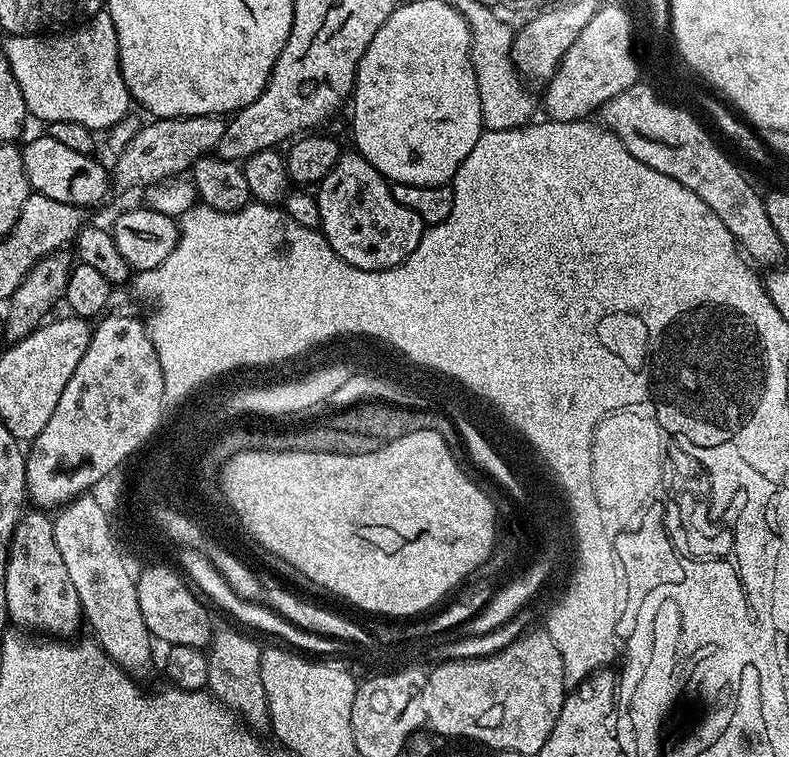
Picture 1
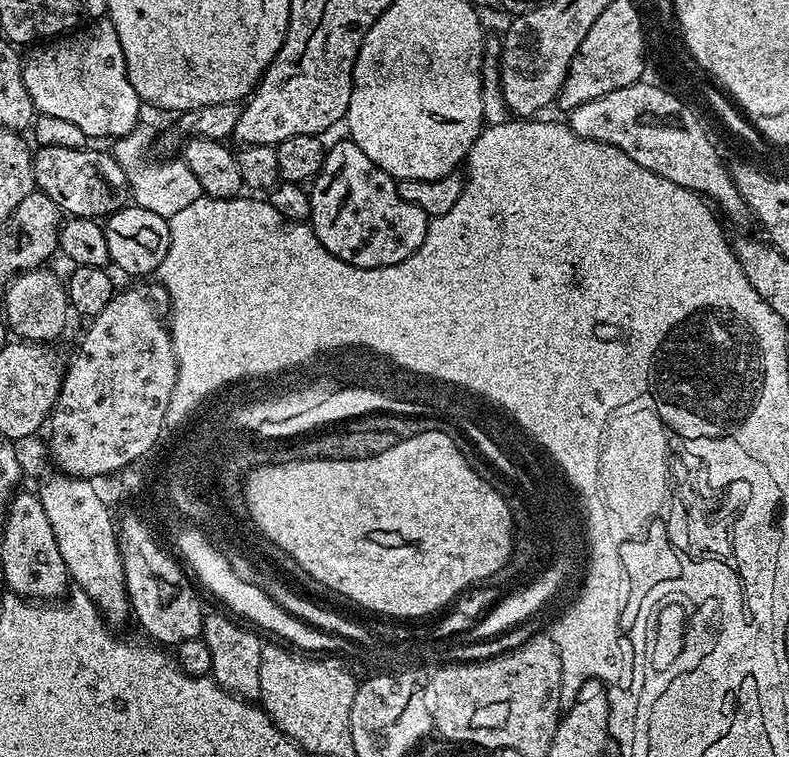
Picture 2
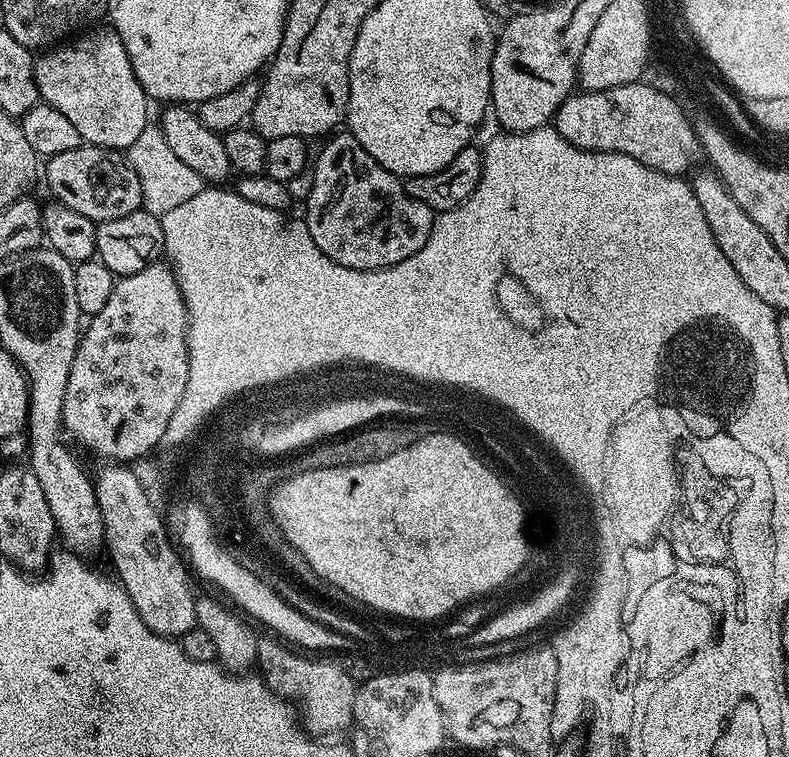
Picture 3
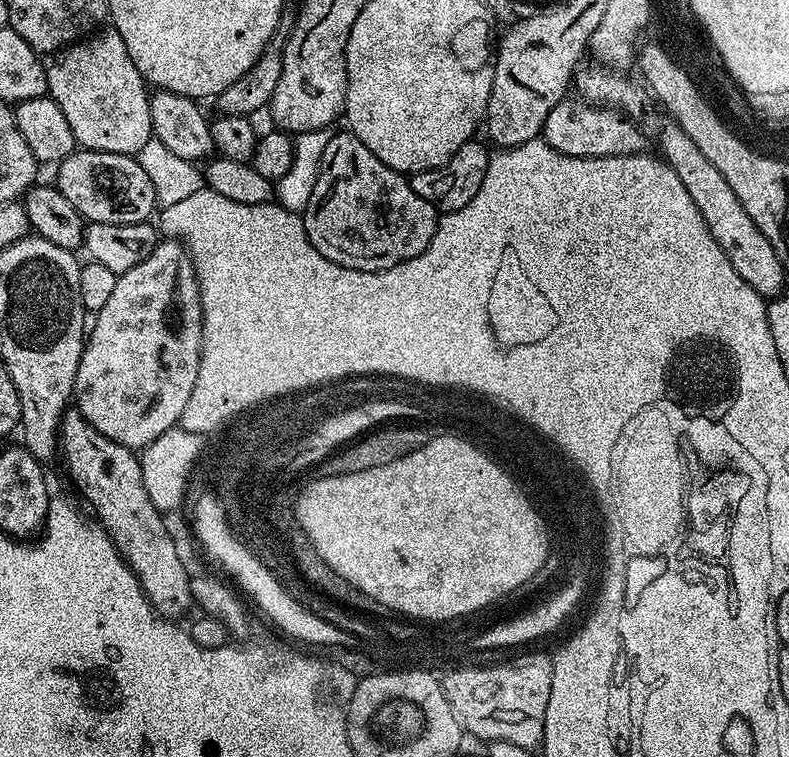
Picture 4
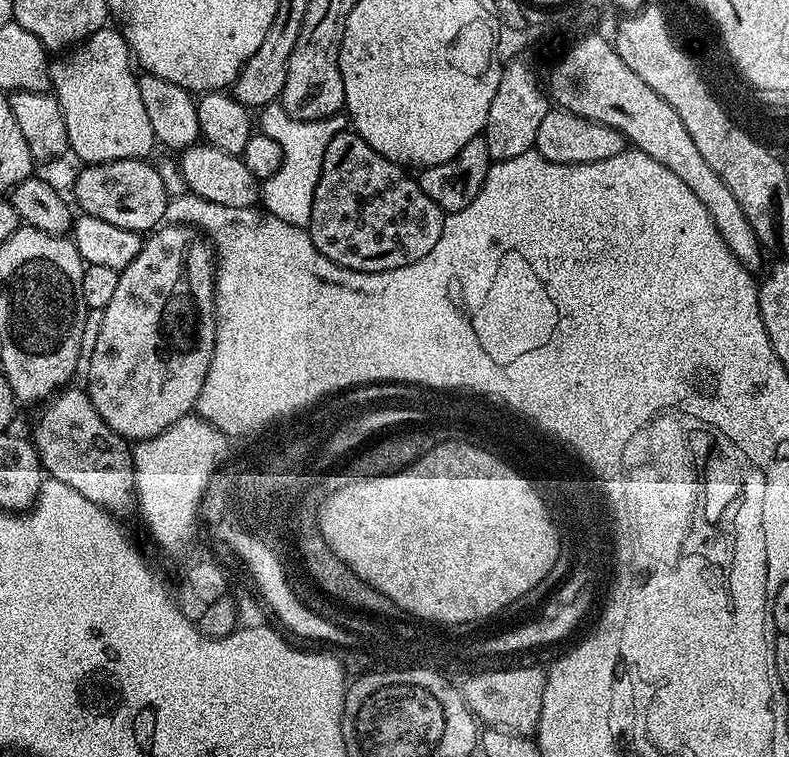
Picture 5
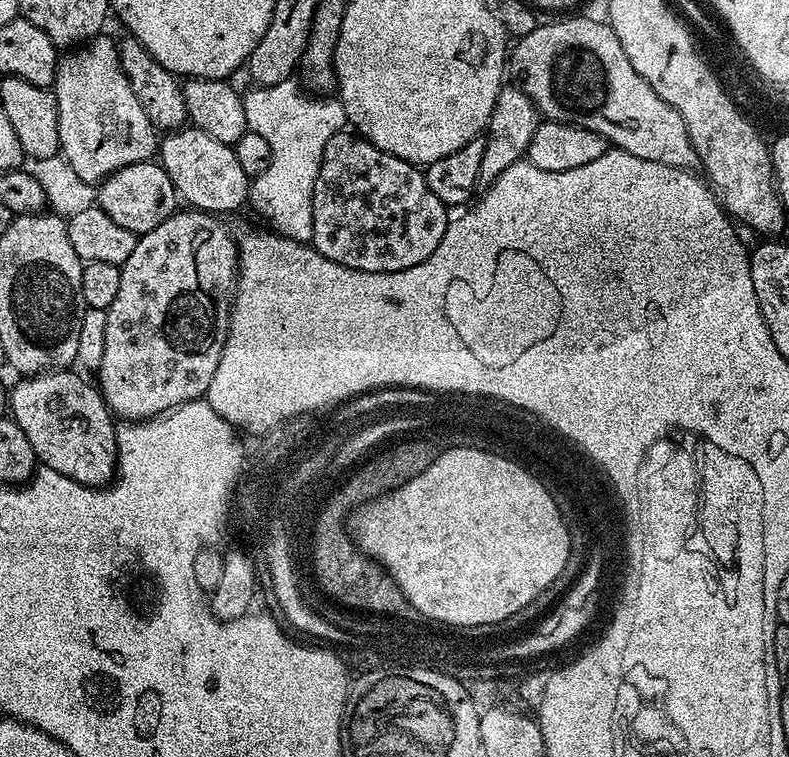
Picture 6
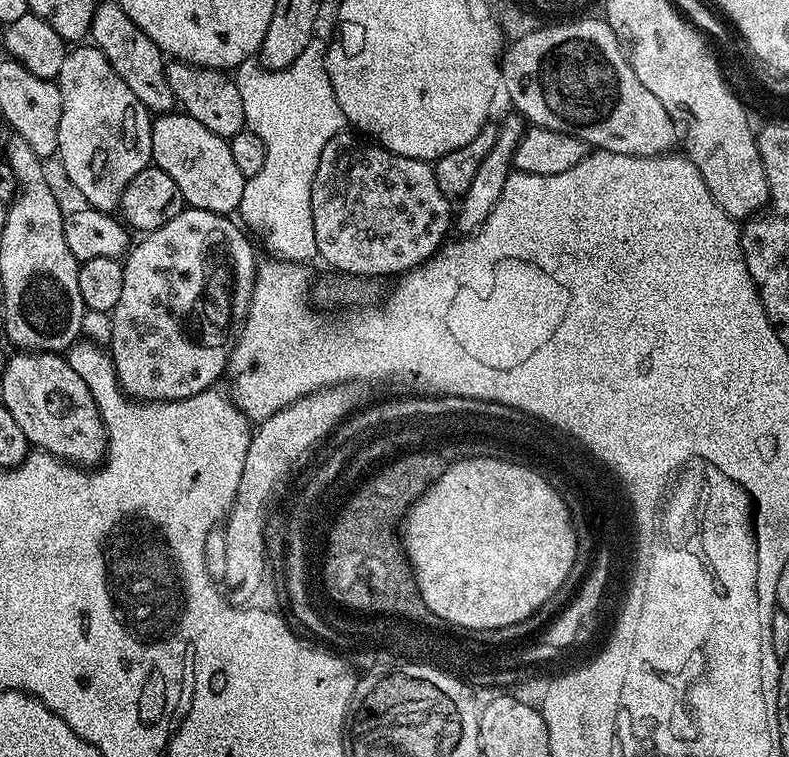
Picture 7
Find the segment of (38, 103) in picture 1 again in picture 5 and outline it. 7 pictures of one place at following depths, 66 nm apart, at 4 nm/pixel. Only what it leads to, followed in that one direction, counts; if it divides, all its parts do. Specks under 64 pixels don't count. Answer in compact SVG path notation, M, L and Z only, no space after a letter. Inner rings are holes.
M112 26L102 27L93 36L88 37L86 42L56 59L50 64L51 91L62 106L62 114L66 118L66 134L71 155L84 160L80 162L85 165L151 157L152 147L157 147L158 141L150 126L150 117L142 106L140 81L137 73L132 73L134 60L130 55L128 43L124 40L124 33Z

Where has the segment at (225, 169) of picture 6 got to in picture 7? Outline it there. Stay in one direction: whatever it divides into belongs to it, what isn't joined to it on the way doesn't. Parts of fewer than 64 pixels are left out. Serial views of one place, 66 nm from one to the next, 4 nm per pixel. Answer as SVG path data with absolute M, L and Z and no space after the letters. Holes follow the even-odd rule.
M183 110L165 112L153 119L152 164L174 178L189 208L201 208L228 216L235 213L242 202L246 177L230 155L228 140L206 130L198 118L190 118Z

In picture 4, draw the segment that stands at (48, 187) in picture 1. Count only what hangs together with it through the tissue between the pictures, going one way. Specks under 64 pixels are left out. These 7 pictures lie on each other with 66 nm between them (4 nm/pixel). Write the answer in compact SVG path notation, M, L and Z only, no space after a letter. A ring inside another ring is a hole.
M77 150L55 165L54 172L54 187L60 191L62 198L70 201L70 206L74 206L74 210L78 210L85 221L93 224L143 224L152 211L152 215L157 211L154 185L146 171L142 170L136 156Z

